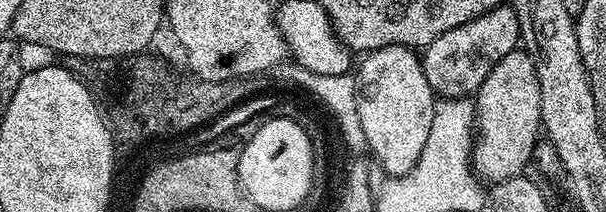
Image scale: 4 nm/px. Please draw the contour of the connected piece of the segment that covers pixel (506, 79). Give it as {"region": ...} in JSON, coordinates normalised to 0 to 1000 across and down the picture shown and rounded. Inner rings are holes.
{"region":[[[863,236],[835,255],[835,274],[802,349],[802,387],[795,387],[782,443],[782,486],[781,811],[805,877],[860,825],[865,788],[880,769],[884,689],[894,656],[894,443],[888,425],[888,349],[881,330],[878,259]]]}

